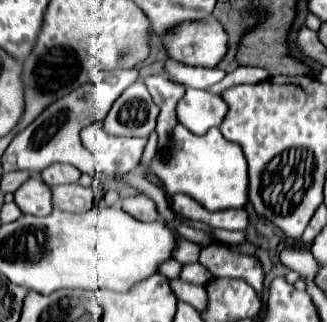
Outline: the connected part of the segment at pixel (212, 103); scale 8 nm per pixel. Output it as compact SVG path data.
M189 88L177 104L177 120L193 134L205 134L209 128L219 126L225 118L227 104L221 96L207 90Z

